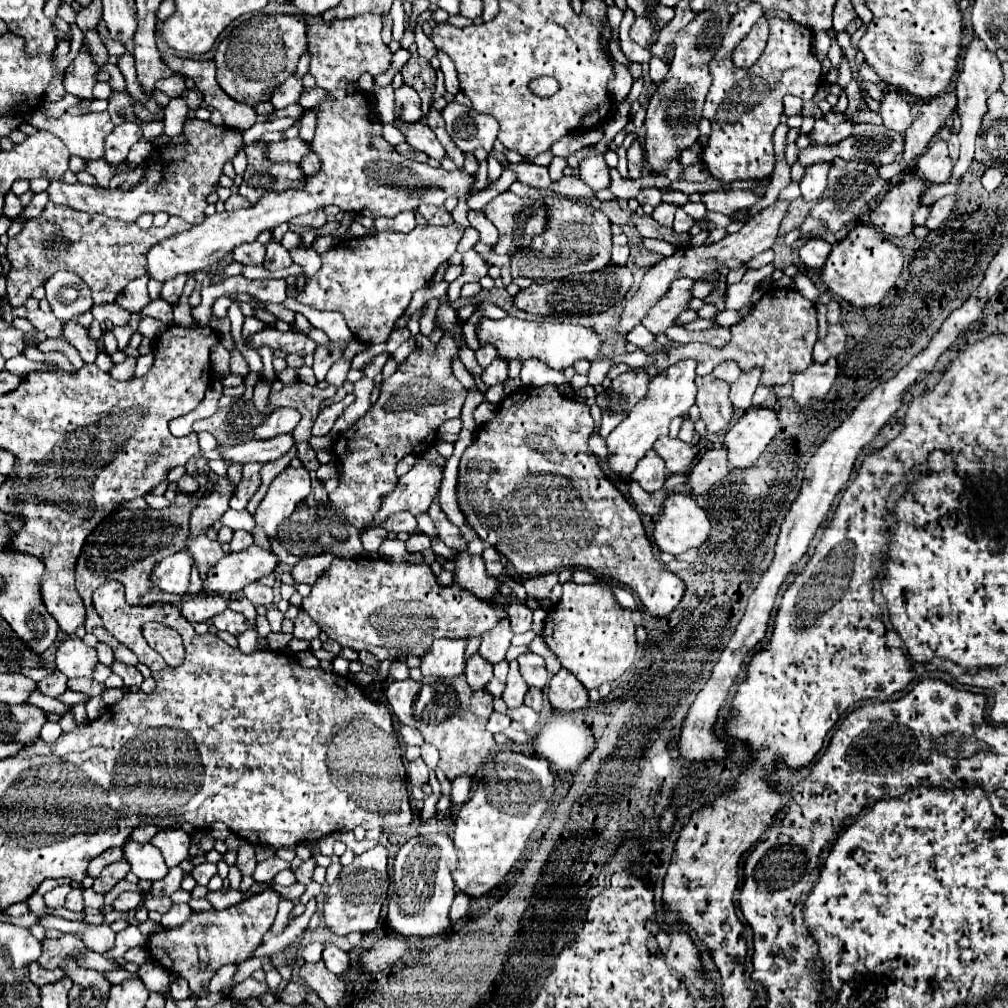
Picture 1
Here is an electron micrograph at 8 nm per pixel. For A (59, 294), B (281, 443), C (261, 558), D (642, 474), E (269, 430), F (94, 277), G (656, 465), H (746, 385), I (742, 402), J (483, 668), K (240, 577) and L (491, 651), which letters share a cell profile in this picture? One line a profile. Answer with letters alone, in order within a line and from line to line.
A
B
C K
D G
E
F
H I
J
L

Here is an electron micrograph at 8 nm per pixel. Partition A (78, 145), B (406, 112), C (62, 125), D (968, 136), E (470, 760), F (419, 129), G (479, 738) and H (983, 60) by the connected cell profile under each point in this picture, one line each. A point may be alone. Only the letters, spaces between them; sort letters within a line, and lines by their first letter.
A C
B
D H
E G
F

